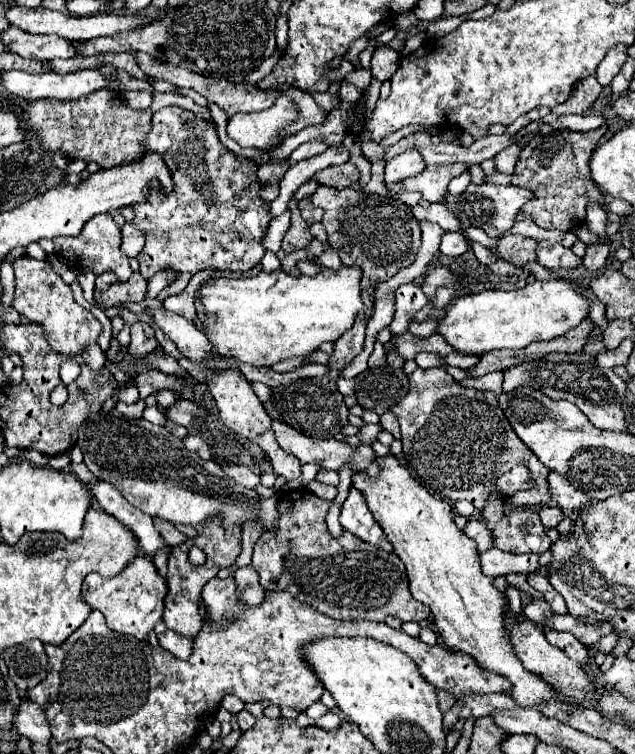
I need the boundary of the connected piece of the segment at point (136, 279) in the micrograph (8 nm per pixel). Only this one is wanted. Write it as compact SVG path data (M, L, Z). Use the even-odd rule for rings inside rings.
M134 272L128 282L113 284L107 292L94 290L94 298L98 304L106 308L116 306L116 304L126 304L126 302L142 302L146 294L146 284L140 280L144 280L140 272Z

